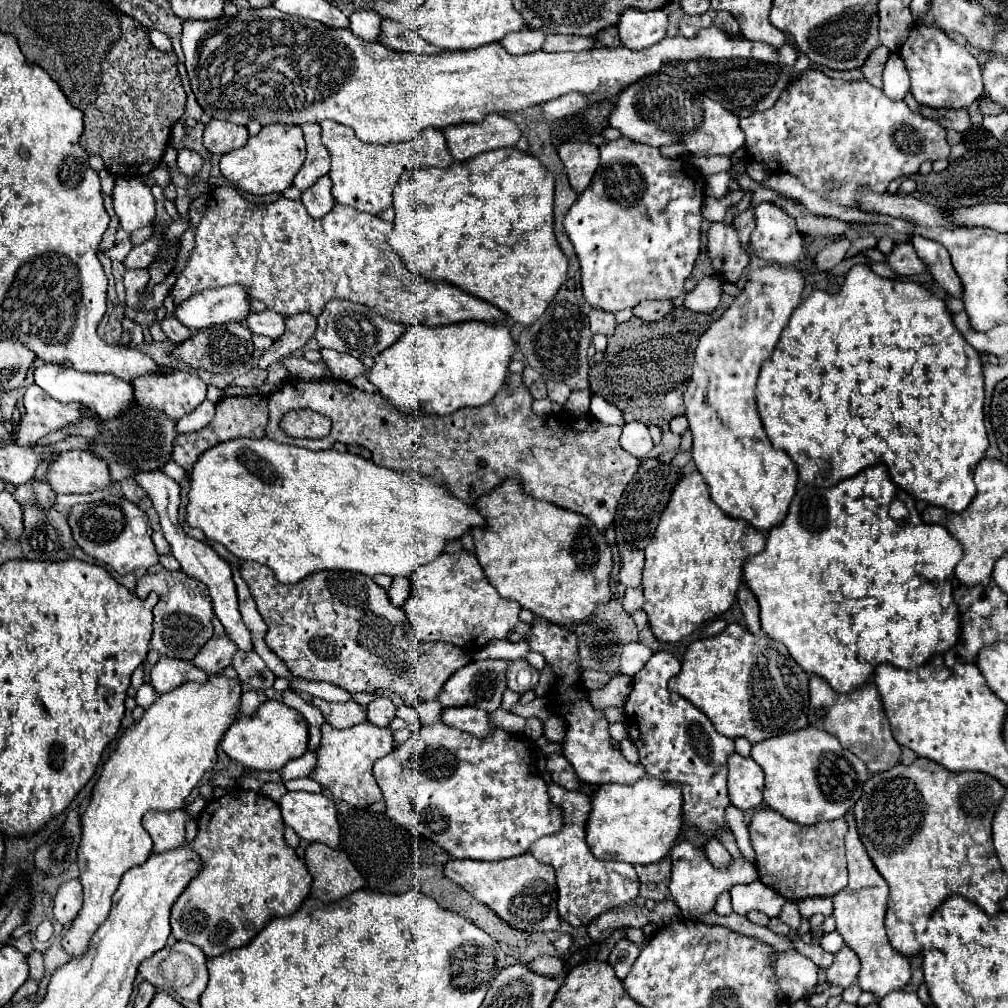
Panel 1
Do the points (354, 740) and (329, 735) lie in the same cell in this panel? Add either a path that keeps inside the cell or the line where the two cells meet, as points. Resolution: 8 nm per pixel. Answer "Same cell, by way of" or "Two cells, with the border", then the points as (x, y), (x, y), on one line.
Same cell, by way of (342, 735)

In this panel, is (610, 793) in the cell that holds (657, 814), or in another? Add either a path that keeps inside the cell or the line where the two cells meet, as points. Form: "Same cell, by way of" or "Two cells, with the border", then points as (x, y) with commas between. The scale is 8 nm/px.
Same cell, by way of (634, 800)

